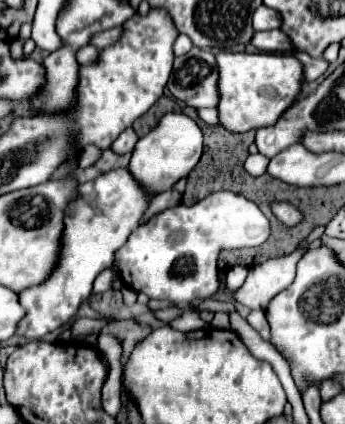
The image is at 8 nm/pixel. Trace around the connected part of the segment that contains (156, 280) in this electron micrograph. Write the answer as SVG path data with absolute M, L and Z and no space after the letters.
M215 192L207 198L195 202L193 206L173 206L159 214L155 214L149 222L139 226L127 244L115 252L115 264L119 266L119 274L123 282L151 282L151 298L153 300L167 300L173 308L181 310L181 316L169 322L171 328L181 332L190 332L207 327L193 305L195 298L209 298L219 288L219 270L217 270L217 258L225 250L239 250L239 248L253 248L261 246L271 234L271 226L267 216L257 208L255 202L247 200L241 194L235 192Z

